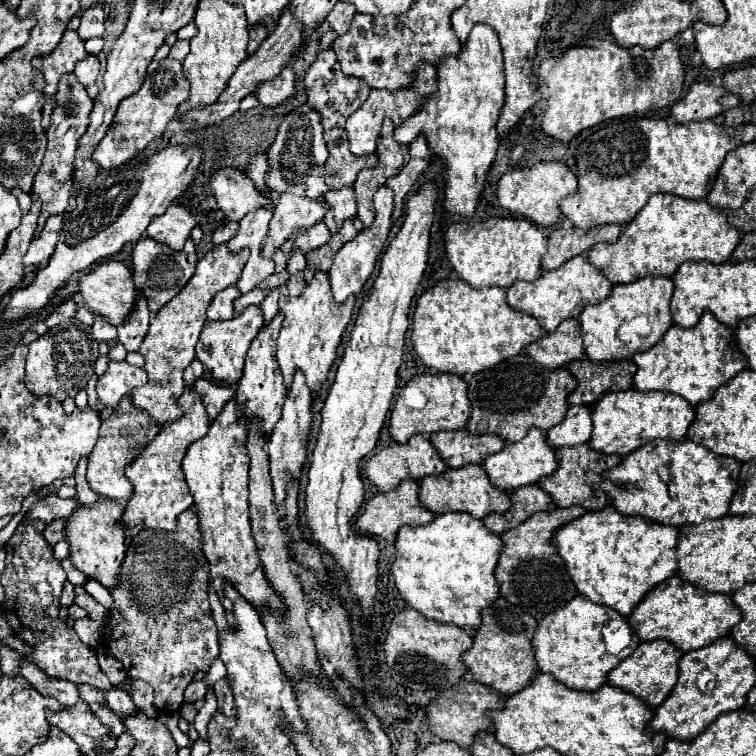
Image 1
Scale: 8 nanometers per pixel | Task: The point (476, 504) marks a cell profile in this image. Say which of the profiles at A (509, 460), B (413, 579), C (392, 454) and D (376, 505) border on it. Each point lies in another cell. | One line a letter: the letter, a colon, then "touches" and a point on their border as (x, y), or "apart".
A: touches (491, 481)
B: touches (459, 511)
C: touches (432, 474)
D: touches (420, 502)

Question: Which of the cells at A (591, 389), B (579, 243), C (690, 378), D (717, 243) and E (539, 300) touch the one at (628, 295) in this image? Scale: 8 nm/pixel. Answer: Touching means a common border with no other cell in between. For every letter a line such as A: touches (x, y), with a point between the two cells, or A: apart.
A: touches (606, 361)
B: apart
C: touches (654, 344)
D: touches (642, 277)
E: touches (596, 302)

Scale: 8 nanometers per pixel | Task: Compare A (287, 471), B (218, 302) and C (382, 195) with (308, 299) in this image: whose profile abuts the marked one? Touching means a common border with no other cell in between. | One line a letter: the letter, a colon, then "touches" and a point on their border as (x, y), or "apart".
A: touches (305, 380)
B: apart
C: touches (332, 292)

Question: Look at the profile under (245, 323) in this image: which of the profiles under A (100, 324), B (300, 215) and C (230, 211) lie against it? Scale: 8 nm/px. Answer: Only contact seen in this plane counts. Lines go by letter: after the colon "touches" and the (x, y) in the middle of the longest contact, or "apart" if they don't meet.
A: apart
B: apart
C: apart

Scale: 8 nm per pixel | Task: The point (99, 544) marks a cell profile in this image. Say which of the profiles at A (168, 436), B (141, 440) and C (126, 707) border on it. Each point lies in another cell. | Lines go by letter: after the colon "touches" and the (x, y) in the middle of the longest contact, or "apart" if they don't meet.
A: touches (122, 516)
B: touches (113, 499)
C: apart

